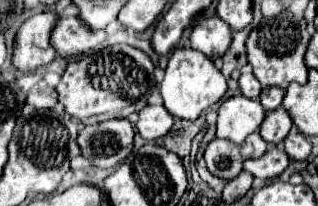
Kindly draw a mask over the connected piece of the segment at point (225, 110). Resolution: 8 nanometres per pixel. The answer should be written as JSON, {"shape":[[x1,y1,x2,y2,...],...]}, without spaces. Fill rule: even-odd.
{"shape":[[236,94,222,102,218,108,218,138,226,138,234,144,242,144,264,120,264,108,258,100,250,100]]}

